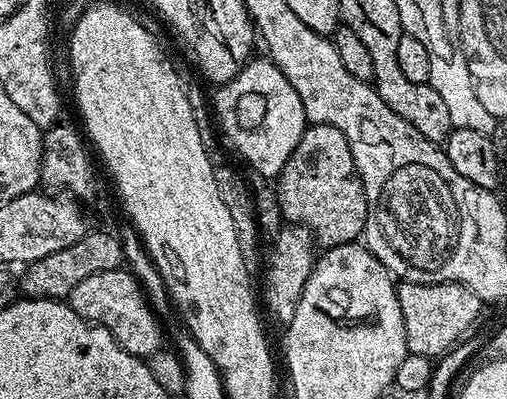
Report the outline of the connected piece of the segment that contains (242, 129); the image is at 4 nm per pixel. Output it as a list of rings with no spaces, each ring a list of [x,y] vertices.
[[[269,57],[251,58],[245,67],[232,77],[232,81],[221,84],[214,95],[214,111],[218,114],[218,123],[226,134],[226,139],[242,154],[242,159],[254,171],[259,171],[264,178],[273,180],[284,169],[292,149],[300,145],[300,137],[306,132],[307,121],[304,105],[300,105],[300,96],[296,89],[288,85],[288,77],[280,73],[280,69]]]

